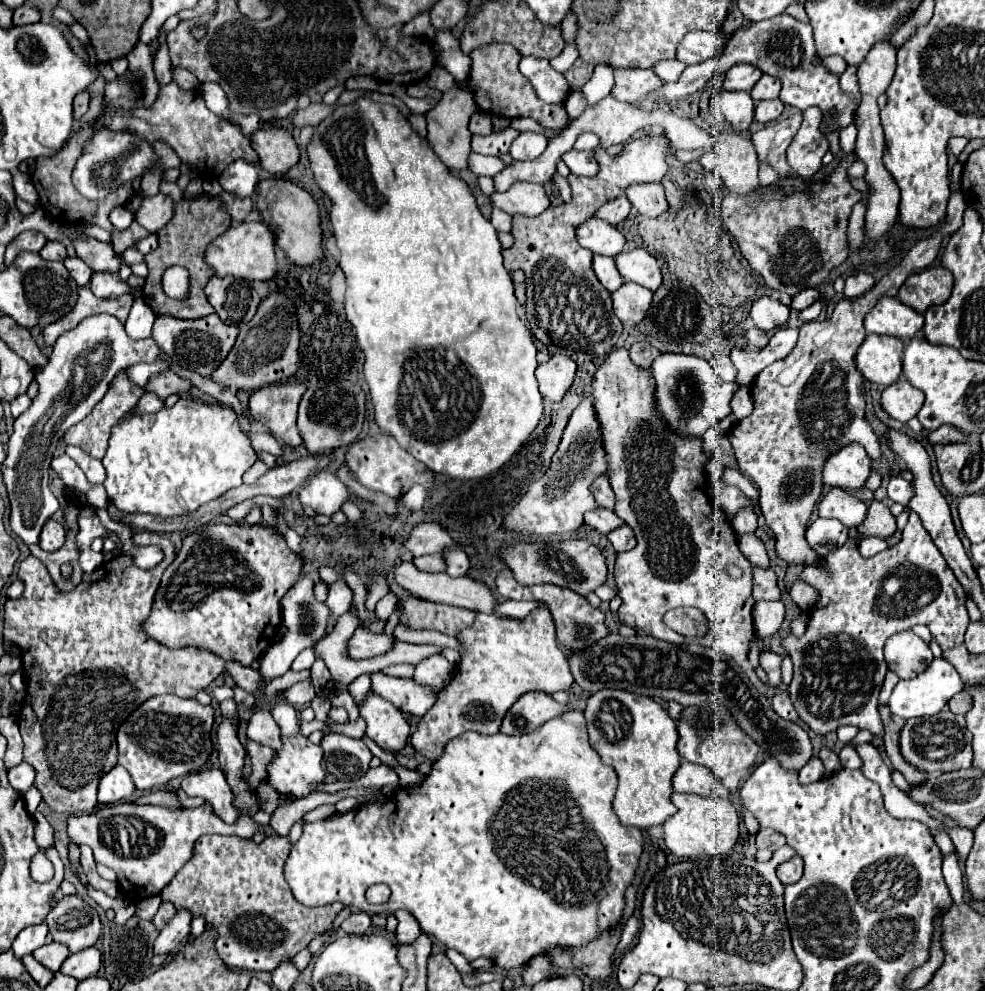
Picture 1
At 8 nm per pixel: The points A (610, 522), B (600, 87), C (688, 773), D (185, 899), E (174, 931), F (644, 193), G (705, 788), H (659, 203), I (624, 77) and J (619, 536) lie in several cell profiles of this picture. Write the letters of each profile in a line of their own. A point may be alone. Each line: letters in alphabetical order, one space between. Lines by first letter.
A
B
C G
D
E
F H
I
J

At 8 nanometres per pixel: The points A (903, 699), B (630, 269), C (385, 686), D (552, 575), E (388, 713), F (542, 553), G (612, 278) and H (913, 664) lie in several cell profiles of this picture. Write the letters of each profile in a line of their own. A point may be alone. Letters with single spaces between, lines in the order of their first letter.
A
B
C
D F
E
G
H

